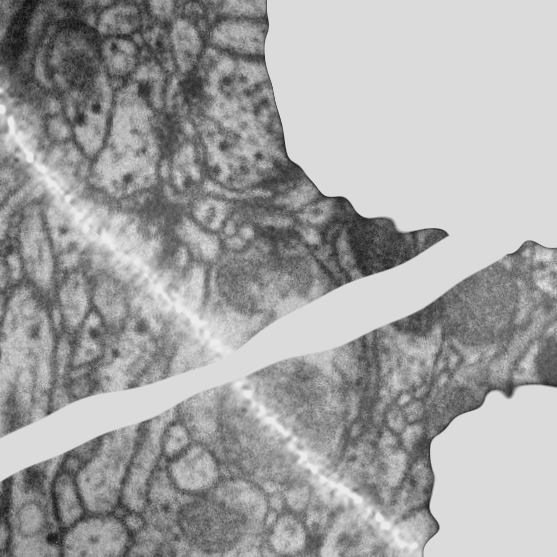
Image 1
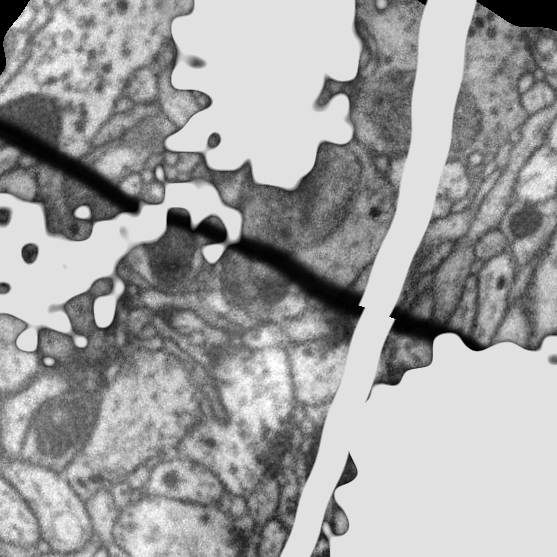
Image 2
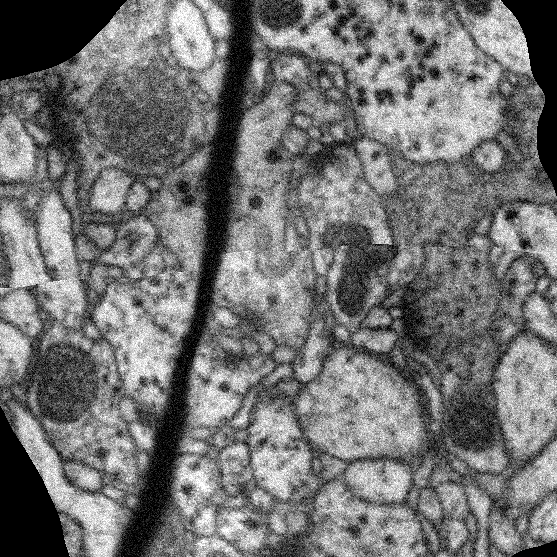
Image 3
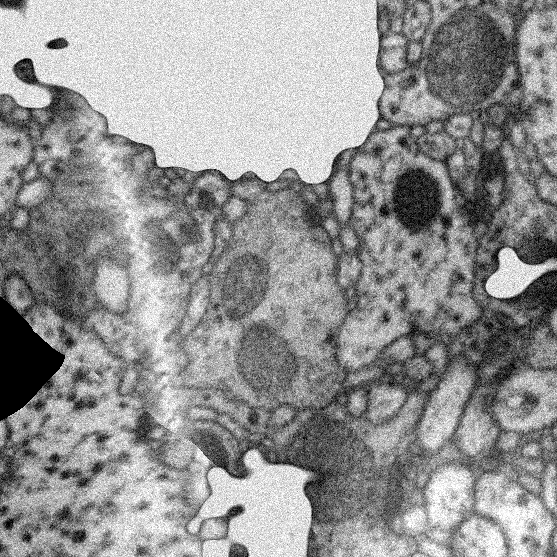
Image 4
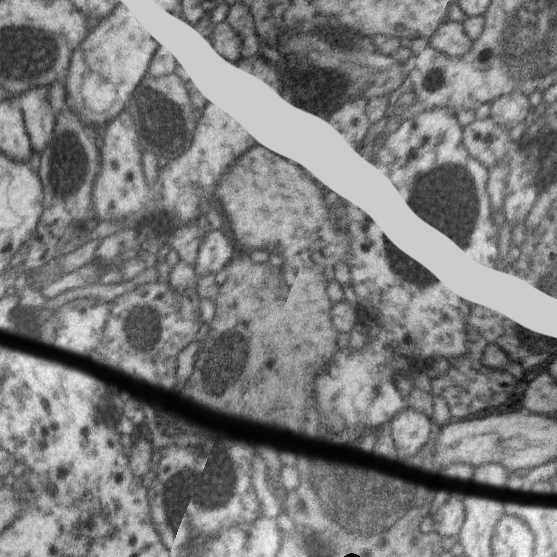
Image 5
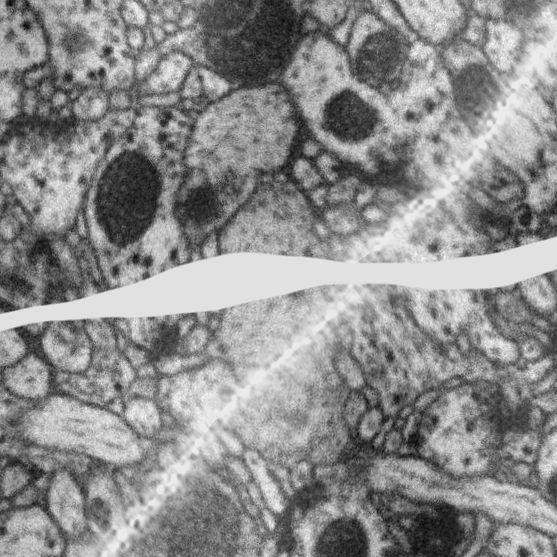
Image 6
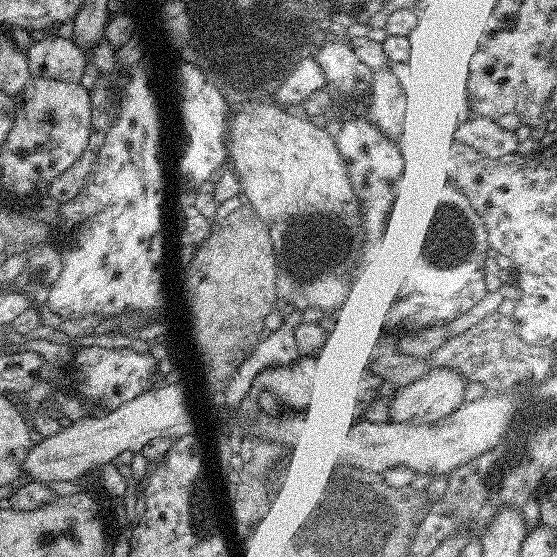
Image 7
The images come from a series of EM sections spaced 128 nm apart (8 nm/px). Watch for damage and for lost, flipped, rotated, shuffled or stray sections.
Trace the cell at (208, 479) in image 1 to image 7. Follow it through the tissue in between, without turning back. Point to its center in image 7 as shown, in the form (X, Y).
(433, 397)

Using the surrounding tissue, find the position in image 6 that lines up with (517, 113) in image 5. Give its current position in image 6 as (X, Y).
(83, 114)

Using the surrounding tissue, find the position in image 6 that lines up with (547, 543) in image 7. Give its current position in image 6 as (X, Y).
(26, 528)

